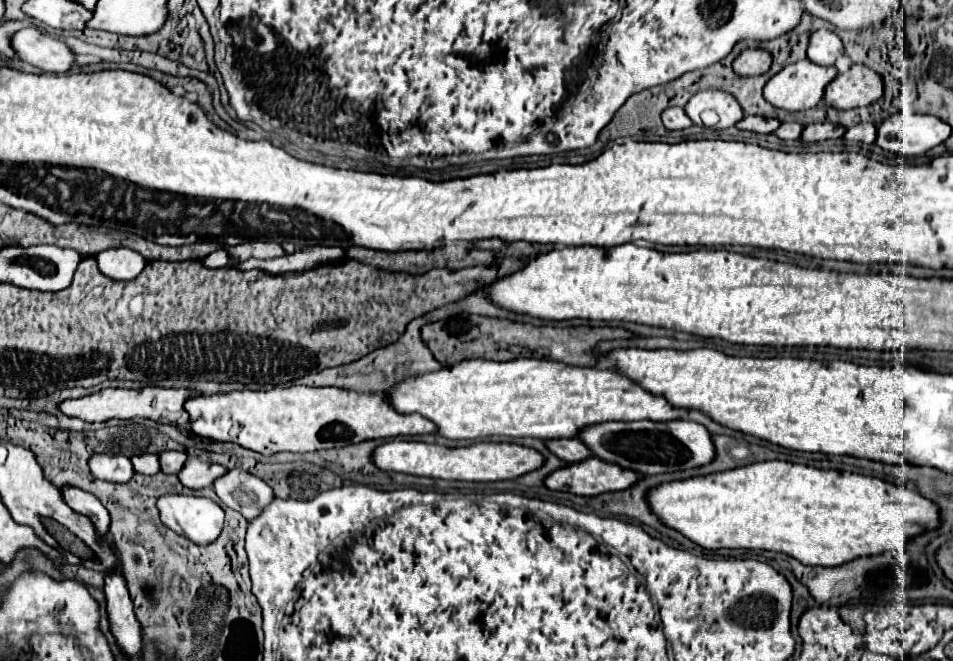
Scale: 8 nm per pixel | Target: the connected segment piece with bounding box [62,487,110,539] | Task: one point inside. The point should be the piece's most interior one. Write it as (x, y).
(80, 501)

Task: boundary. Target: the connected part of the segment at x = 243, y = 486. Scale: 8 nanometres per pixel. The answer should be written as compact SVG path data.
M240 467L226 471L226 475L218 477L212 487L226 507L242 513L248 521L252 521L266 503L274 499L272 489L262 483L262 479L242 471Z

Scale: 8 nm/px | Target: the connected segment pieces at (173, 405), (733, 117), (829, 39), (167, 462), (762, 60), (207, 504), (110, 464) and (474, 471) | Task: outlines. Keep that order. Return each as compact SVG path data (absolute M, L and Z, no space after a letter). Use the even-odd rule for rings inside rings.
M144 387L144 389L102 389L94 395L68 399L60 405L60 411L68 417L80 417L88 423L94 421L108 421L108 419L136 419L146 417L158 423L168 423L174 427L188 425L188 415L184 409L184 401L198 395L190 389L162 389L162 387Z
M698 91L688 103L686 103L686 115L700 125L700 113L702 111L714 111L720 119L714 125L714 129L726 129L736 125L744 113L740 103L726 91Z
M818 29L818 31L810 33L806 57L812 63L816 63L816 65L834 65L836 57L840 57L842 51L844 51L844 47L842 47L842 41L836 33L826 31L826 29Z
M162 451L158 453L158 457L160 457L160 469L172 475L176 475L184 467L184 461L188 459L184 451Z
M744 49L736 59L734 59L734 71L742 77L752 77L752 75L762 75L770 69L772 55L766 49Z
M174 493L158 497L156 507L166 527L198 545L212 543L222 531L224 511L212 499Z
M98 453L90 457L90 471L94 477L102 481L112 483L126 483L132 479L132 463L126 455L110 455L110 453Z
M394 439L380 445L374 451L374 463L382 471L398 471L408 475L422 475L432 479L450 479L450 481L508 481L518 479L530 471L536 471L544 465L544 457L524 445L516 443L474 443L470 447L440 447L422 441L404 441Z

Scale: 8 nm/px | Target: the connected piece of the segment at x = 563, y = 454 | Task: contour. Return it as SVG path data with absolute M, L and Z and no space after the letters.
M552 439L546 441L546 445L554 455L558 455L562 461L568 463L580 463L594 457L594 453L578 439Z

